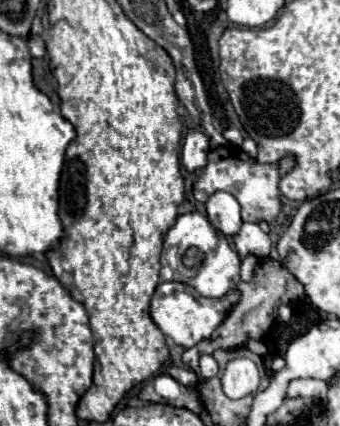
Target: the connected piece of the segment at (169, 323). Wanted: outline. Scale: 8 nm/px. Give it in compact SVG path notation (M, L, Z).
M161 281L151 297L151 319L163 331L165 337L171 337L177 345L189 349L203 339L209 339L211 333L221 325L229 309L239 301L239 291L227 293L223 299L207 299L201 297L193 287L175 283L175 281Z

